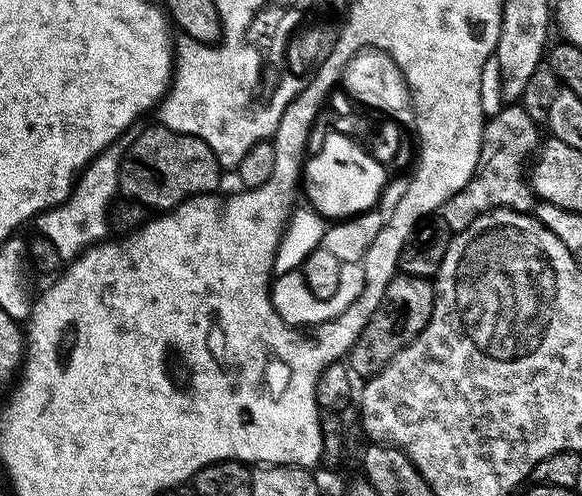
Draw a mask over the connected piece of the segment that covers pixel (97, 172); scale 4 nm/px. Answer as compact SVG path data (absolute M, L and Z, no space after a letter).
M141 122L134 123L127 131L120 133L112 145L108 145L97 155L92 162L83 169L78 176L74 190L60 206L48 207L41 215L37 216L37 234L43 239L52 241L56 253L63 261L73 261L82 252L103 242L111 230L110 208L119 194L118 178L120 177L120 165L126 155L126 148L136 141L136 137L144 127Z

